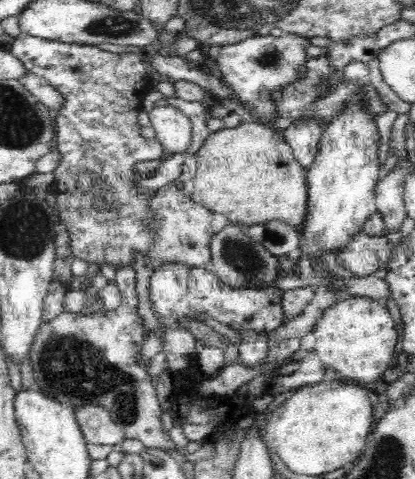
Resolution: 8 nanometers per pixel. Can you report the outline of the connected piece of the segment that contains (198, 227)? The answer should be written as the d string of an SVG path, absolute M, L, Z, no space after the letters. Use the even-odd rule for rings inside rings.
M168 183L154 192L146 200L149 211L139 218L151 239L147 254L156 263L178 263L192 267L207 267L211 262L210 239L212 231L212 211L194 198L193 191L184 191L174 183Z

